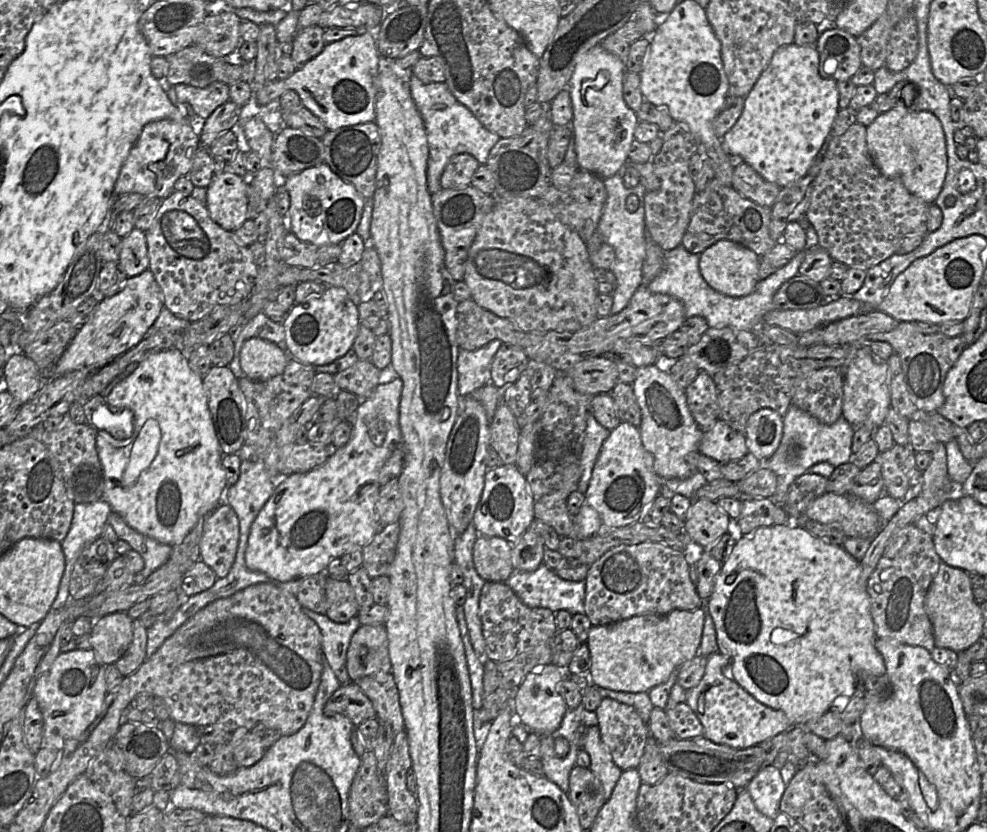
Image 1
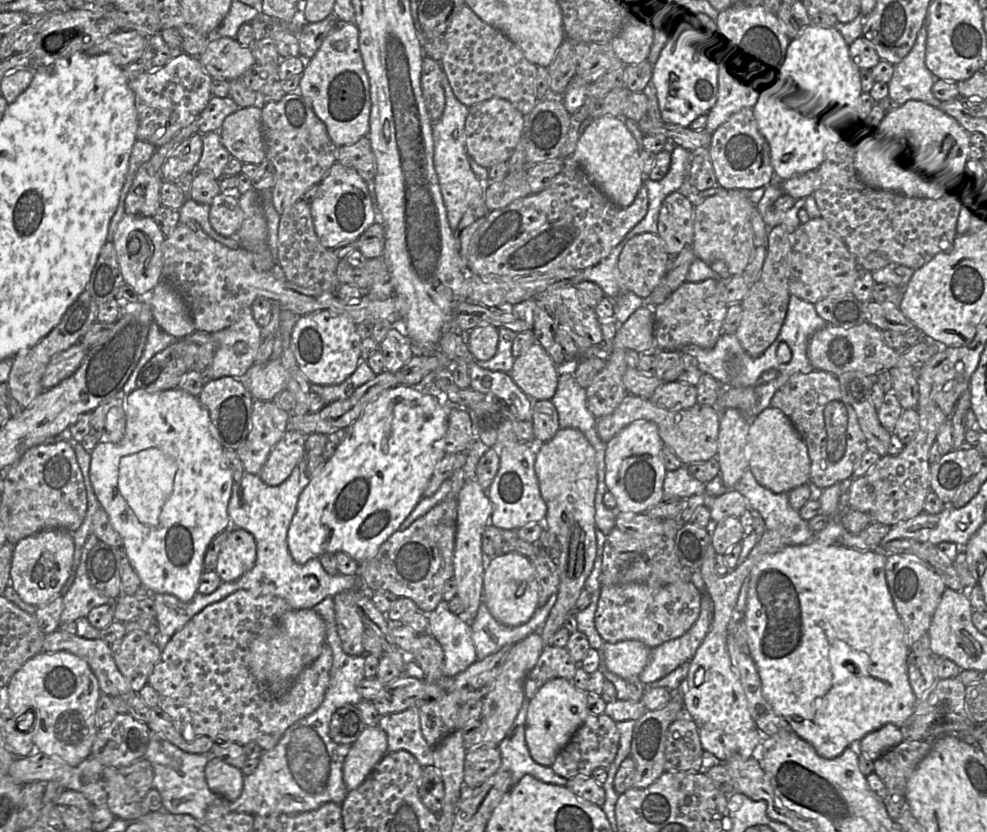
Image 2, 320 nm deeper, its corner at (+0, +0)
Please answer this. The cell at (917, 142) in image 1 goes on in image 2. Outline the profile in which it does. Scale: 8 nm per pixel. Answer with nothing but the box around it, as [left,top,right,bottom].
[859,100,968,198]

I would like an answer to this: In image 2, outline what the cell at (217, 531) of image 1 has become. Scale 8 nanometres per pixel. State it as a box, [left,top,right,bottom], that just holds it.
[215,526,256,582]

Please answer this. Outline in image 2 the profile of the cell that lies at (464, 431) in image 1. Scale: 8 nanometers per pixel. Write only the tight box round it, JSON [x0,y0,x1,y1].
[454,481,492,623]

